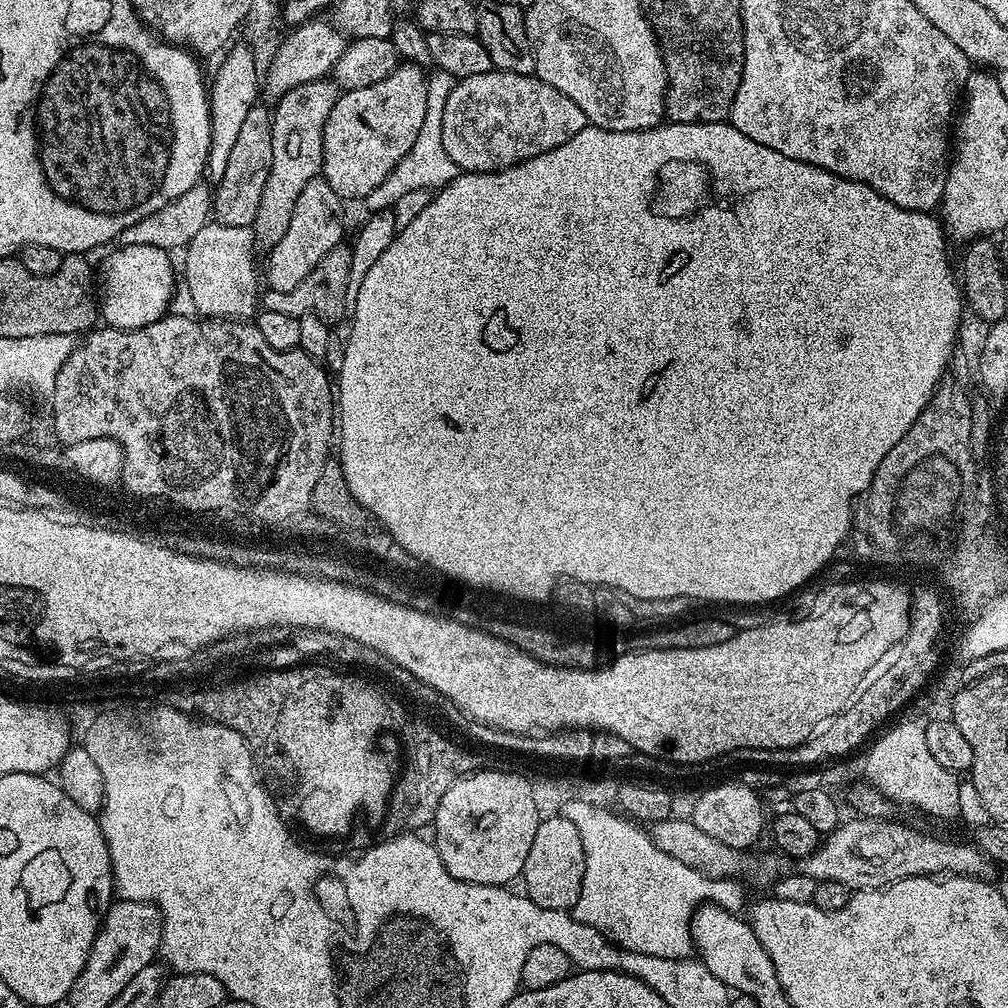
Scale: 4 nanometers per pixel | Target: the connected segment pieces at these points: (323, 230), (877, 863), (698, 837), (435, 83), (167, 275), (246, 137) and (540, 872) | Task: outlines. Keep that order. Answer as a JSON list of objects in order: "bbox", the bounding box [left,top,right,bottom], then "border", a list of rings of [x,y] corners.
[{"bbox":[267,175,345,291],"border":[[[323,175],[315,176],[302,194],[298,194],[298,202],[294,202],[294,214],[290,217],[290,226],[286,226],[286,234],[267,253],[268,283],[267,287],[274,291],[293,290],[316,266],[325,258],[330,250],[334,250],[344,240],[344,208],[345,201],[326,182]]]},{"bbox":[798,818,994,890],"border":[[[867,818],[845,819],[839,828],[835,828],[821,839],[820,844],[809,856],[801,856],[798,860],[798,871],[811,880],[833,880],[842,882],[842,886],[853,890],[870,888],[888,888],[902,878],[915,876],[972,876],[976,880],[991,881],[994,861],[975,843],[955,844],[952,840],[939,840],[928,832],[919,832],[908,824],[899,824],[896,818],[870,820]]]},{"bbox":[651,818,786,886],"border":[[[691,818],[676,819],[657,820],[655,824],[651,825],[652,841],[662,850],[666,850],[666,854],[678,858],[680,862],[686,862],[686,866],[699,869],[705,876],[736,878],[741,872],[742,875],[749,876],[750,879],[757,880],[760,884],[772,886],[781,876],[785,875],[784,862],[786,860],[783,855],[772,851],[773,853],[768,852],[765,856],[748,856],[752,854],[739,848],[726,846],[718,838],[710,838],[710,834],[706,834],[706,830],[698,830],[698,826]]]},{"bbox":[362,71,458,213],"border":[[[433,71],[428,76],[428,93],[426,94],[426,118],[422,121],[422,130],[418,130],[418,138],[414,146],[410,146],[406,158],[394,166],[394,170],[382,182],[382,186],[374,186],[370,194],[362,201],[369,213],[391,209],[410,190],[439,190],[446,187],[458,175],[456,163],[446,154],[446,146],[442,146],[442,110],[446,110],[446,98],[450,98],[450,90],[456,84],[457,77],[448,72]]]},{"bbox":[97,244,176,329],"border":[[[127,244],[108,255],[98,266],[102,277],[102,297],[97,300],[101,321],[109,328],[142,329],[167,315],[174,294],[176,277],[172,274],[169,251],[149,244]]]},{"bbox":[212,106,273,228],"border":[[[255,106],[239,128],[222,180],[214,186],[212,216],[217,223],[248,228],[255,225],[258,202],[262,202],[262,190],[266,190],[266,178],[270,174],[270,162],[273,158],[272,113],[267,107],[264,109],[262,106]]]},{"bbox":[522,814,583,910],"border":[[[562,814],[543,817],[538,826],[538,834],[534,834],[530,854],[526,854],[522,873],[523,891],[538,906],[550,910],[570,910],[578,902],[583,877],[582,838],[574,822],[570,822]]]}]

